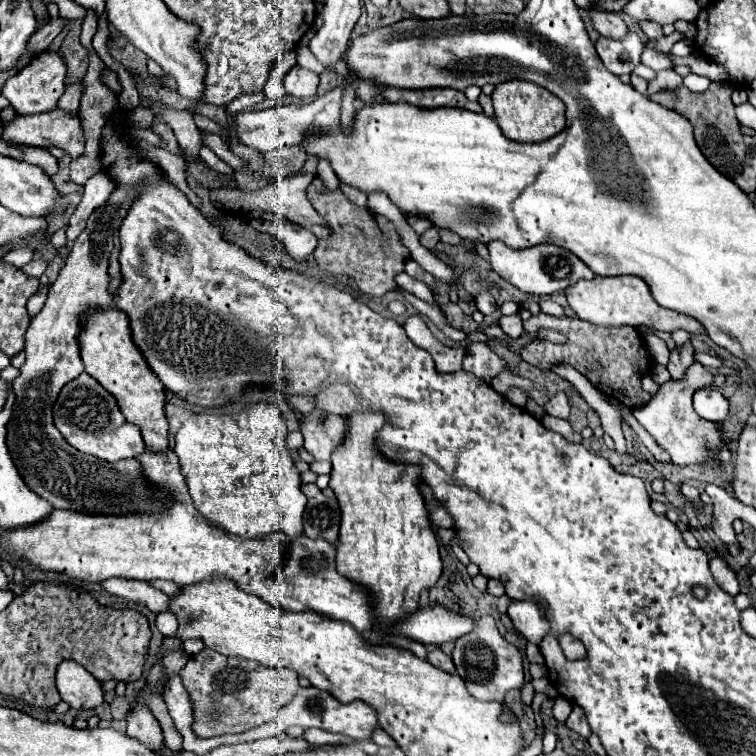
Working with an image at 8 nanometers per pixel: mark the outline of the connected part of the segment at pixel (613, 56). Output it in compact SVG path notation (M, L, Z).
M628 32L622 40L600 36L594 46L604 66L616 76L632 74L632 70L640 64L640 54L644 50L640 36L634 32Z

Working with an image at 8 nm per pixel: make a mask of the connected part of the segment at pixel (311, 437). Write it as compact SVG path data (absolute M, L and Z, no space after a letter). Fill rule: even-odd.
M320 412L312 418L302 418L300 432L304 434L304 448L314 456L314 460L330 460L332 452L346 436L346 424L340 416Z

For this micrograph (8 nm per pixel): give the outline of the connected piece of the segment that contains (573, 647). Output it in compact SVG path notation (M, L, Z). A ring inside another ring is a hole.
M570 634L558 636L561 648L569 660L584 659L586 657L586 649L584 645Z

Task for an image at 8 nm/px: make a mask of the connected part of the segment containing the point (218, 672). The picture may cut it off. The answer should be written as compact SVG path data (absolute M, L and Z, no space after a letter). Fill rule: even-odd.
M210 648L192 656L180 670L180 676L194 708L192 728L202 738L246 732L272 722L278 710L288 704L298 690L298 676L290 668L268 668L244 658L226 658ZM214 708L222 710L220 718L210 714Z

